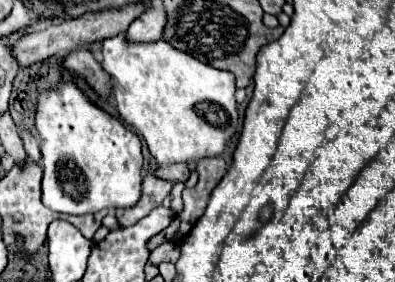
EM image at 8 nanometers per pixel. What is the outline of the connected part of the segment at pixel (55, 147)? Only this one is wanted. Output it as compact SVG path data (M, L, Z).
M60 80L56 86L40 92L36 96L34 126L40 136L44 164L42 202L46 208L66 214L94 214L102 208L130 208L136 204L142 194L142 142L120 120L94 106L76 84Z

